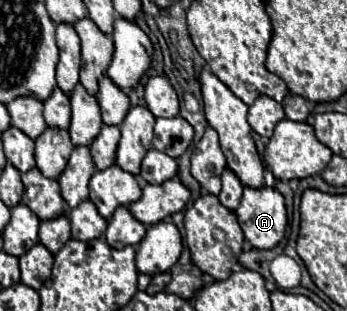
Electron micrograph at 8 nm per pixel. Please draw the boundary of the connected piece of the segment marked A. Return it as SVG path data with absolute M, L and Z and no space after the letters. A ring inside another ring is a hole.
M245 187L241 205L235 213L243 235L253 249L273 249L285 237L285 201L283 195L271 187Z

